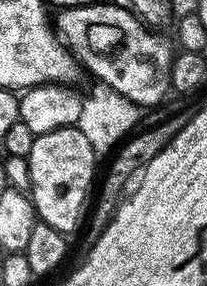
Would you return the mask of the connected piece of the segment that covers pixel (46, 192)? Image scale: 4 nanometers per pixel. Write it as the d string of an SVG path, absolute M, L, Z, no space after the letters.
M68 126L67 128L55 128L55 132L36 135L34 143L28 155L29 167L31 168L31 188L28 193L33 200L33 206L37 209L37 216L40 221L51 224L61 234L72 235L71 232L81 222L81 217L86 217L85 201L89 198L89 189L94 189L97 174L97 163L99 157L92 150L90 141L83 136L78 126Z

